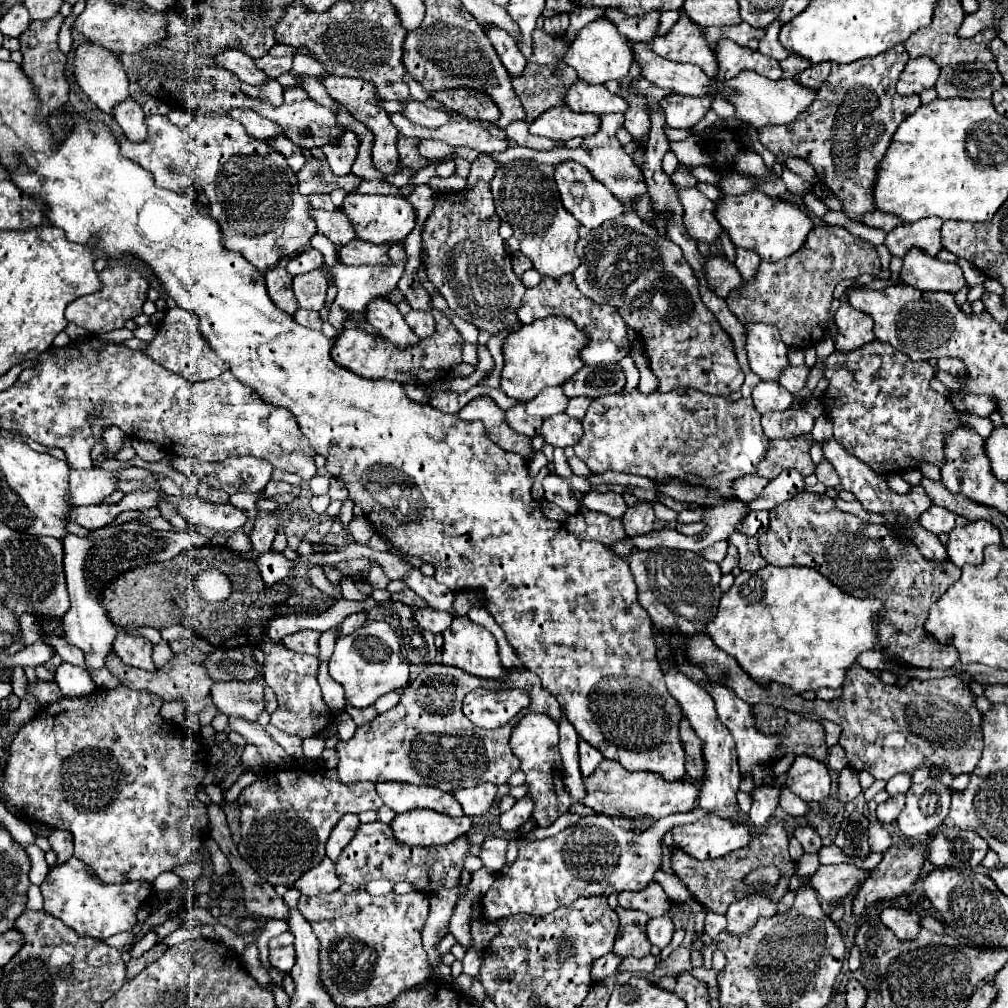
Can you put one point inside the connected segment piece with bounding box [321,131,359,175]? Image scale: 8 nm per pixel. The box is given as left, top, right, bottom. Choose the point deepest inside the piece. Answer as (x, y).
(340, 158)

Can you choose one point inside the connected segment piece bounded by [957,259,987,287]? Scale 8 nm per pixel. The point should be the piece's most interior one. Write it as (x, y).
(973, 276)

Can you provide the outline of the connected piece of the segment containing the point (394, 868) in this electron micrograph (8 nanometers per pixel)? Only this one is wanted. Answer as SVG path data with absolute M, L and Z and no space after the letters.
M375 821L375 823L361 823L351 839L351 843L343 849L337 859L337 877L343 883L351 885L365 885L373 879L391 879L393 883L399 881L413 881L415 891L435 893L441 885L455 887L459 883L459 873L463 869L463 857L469 851L467 837L459 837L443 847L411 847L403 845L395 839L389 825Z

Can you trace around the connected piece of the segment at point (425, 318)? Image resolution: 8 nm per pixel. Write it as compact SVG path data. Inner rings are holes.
M411 311L405 321L409 323L409 327L413 329L413 333L419 337L419 339L427 339L435 333L435 319L433 315L425 313L425 311Z

